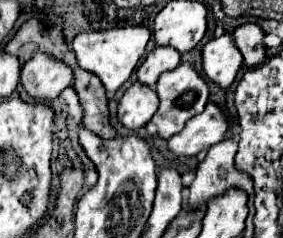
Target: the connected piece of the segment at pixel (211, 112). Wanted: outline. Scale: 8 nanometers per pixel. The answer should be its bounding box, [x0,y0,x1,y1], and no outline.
[168,102,228,156]

